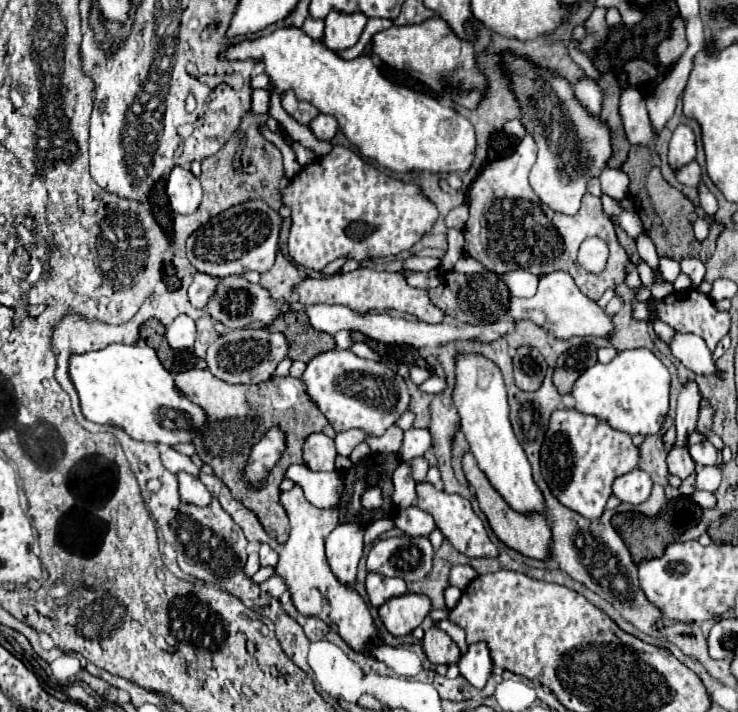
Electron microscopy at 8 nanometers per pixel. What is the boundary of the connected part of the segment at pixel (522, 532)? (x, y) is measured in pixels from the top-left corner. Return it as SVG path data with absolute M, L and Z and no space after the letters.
M466 452L462 456L462 470L464 470L464 476L468 480L468 484L476 490L476 498L478 498L478 504L480 504L480 510L486 514L488 518L488 524L490 528L494 530L494 534L510 548L518 550L520 554L524 556L530 556L530 558L538 558L538 560L546 560L548 558L548 548L550 548L550 540L552 540L552 534L550 534L550 524L546 522L544 516L538 516L538 514L522 514L522 512L514 512L508 502L494 490L494 486L488 482L486 474L478 468L474 456L470 452Z

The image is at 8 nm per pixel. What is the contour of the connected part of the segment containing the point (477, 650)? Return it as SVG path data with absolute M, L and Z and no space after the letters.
M486 642L470 644L468 652L458 662L460 674L478 690L482 690L488 682L488 676L492 674L492 658Z

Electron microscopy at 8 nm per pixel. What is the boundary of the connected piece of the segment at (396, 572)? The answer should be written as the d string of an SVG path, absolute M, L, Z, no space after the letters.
M384 538L372 546L366 570L414 582L432 570L432 556L434 548L428 538Z

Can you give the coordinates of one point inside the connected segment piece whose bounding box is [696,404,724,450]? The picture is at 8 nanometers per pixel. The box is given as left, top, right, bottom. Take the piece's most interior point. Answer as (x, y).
(706, 415)

